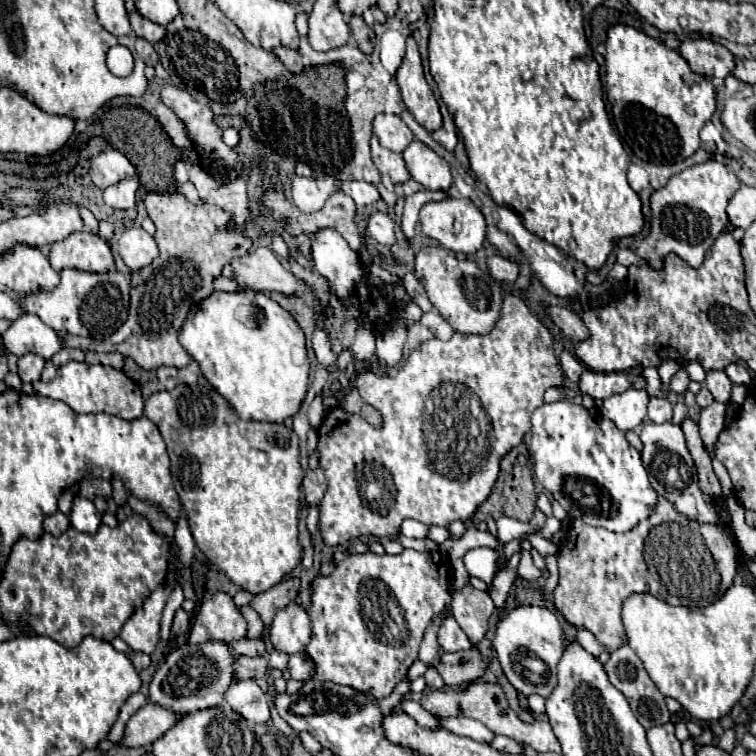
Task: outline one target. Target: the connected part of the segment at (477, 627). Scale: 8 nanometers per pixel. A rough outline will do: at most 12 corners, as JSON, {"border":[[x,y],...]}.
{"border":[[470,584],[452,596],[452,616],[474,644],[494,602]]}

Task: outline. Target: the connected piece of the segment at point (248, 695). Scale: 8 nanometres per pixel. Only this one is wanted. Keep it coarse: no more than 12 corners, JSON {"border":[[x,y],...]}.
{"border":[[236,680],[226,694],[250,726],[270,722],[256,680]]}

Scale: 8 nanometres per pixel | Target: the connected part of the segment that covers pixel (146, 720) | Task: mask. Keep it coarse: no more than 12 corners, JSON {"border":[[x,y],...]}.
{"border":[[148,702],[128,720],[118,744],[152,744],[176,714]]}

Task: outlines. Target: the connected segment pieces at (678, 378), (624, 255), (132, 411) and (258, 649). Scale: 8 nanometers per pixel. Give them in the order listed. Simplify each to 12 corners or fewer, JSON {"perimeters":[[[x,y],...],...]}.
{"perimeters":[[[678,370],[670,380],[670,390],[686,392],[690,378],[686,370]],[[620,250],[618,262],[624,266],[648,264],[634,250]],[[60,366],[38,394],[78,414],[140,418],[140,384],[112,366]],[[242,638],[232,646],[236,654],[262,656],[262,638]]]}

